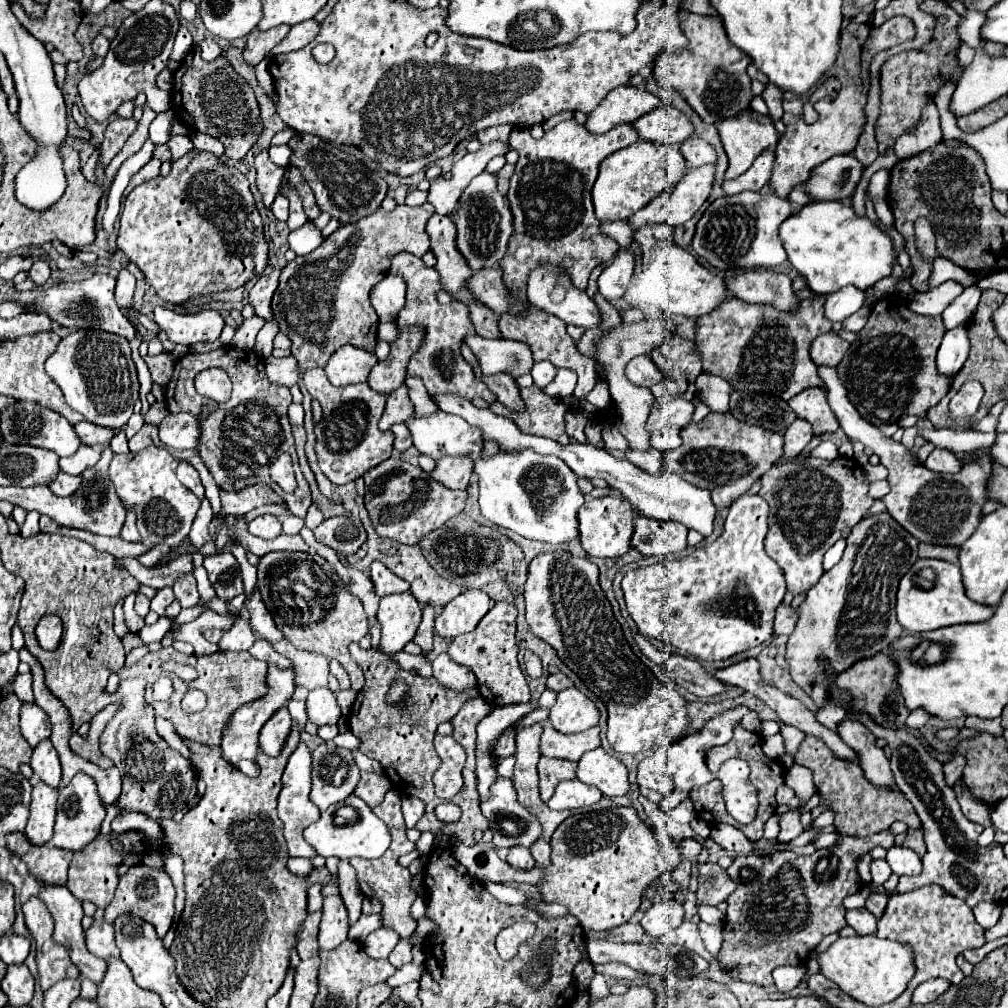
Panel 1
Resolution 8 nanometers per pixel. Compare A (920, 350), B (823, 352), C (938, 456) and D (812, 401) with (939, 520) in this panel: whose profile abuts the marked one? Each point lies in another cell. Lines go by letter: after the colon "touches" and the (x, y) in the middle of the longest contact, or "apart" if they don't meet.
A: touches (851, 402)
B: touches (827, 366)
C: touches (940, 471)
D: touches (831, 407)

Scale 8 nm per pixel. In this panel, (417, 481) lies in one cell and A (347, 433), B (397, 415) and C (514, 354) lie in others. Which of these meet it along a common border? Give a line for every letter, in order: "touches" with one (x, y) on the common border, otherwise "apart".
A: touches (376, 465)
B: apart
C: apart

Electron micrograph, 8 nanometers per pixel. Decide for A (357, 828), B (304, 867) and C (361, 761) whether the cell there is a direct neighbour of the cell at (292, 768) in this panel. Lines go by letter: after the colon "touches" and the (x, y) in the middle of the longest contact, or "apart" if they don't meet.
A: touches (305, 838)
B: touches (299, 856)
C: apart

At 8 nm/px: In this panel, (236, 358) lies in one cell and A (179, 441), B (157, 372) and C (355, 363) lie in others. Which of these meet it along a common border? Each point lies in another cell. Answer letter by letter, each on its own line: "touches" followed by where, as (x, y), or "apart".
A: touches (185, 412)
B: touches (171, 374)
C: apart

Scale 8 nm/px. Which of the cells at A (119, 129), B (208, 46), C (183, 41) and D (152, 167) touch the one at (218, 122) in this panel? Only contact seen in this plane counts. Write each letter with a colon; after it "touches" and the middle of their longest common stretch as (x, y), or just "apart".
A: apart
B: touches (205, 59)
C: touches (188, 53)
D: apart

